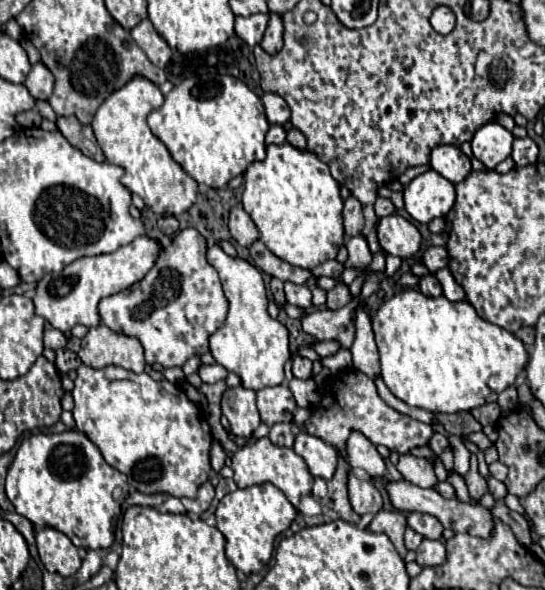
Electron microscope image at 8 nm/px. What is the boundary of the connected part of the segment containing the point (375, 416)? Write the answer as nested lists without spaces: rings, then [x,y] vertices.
[[[346,371],[340,379],[338,379],[338,391],[330,391],[324,393],[316,405],[316,409],[310,413],[310,419],[306,423],[300,425],[300,431],[310,433],[326,443],[330,443],[332,447],[338,449],[338,453],[348,459],[346,455],[346,441],[350,431],[360,431],[366,439],[370,439],[374,445],[386,445],[388,449],[406,455],[410,453],[414,447],[424,447],[428,445],[428,441],[434,435],[434,429],[426,423],[420,423],[416,419],[410,419],[408,415],[402,415],[398,411],[394,411],[392,407],[388,407],[378,391],[376,385],[370,377],[366,377],[360,371]]]

